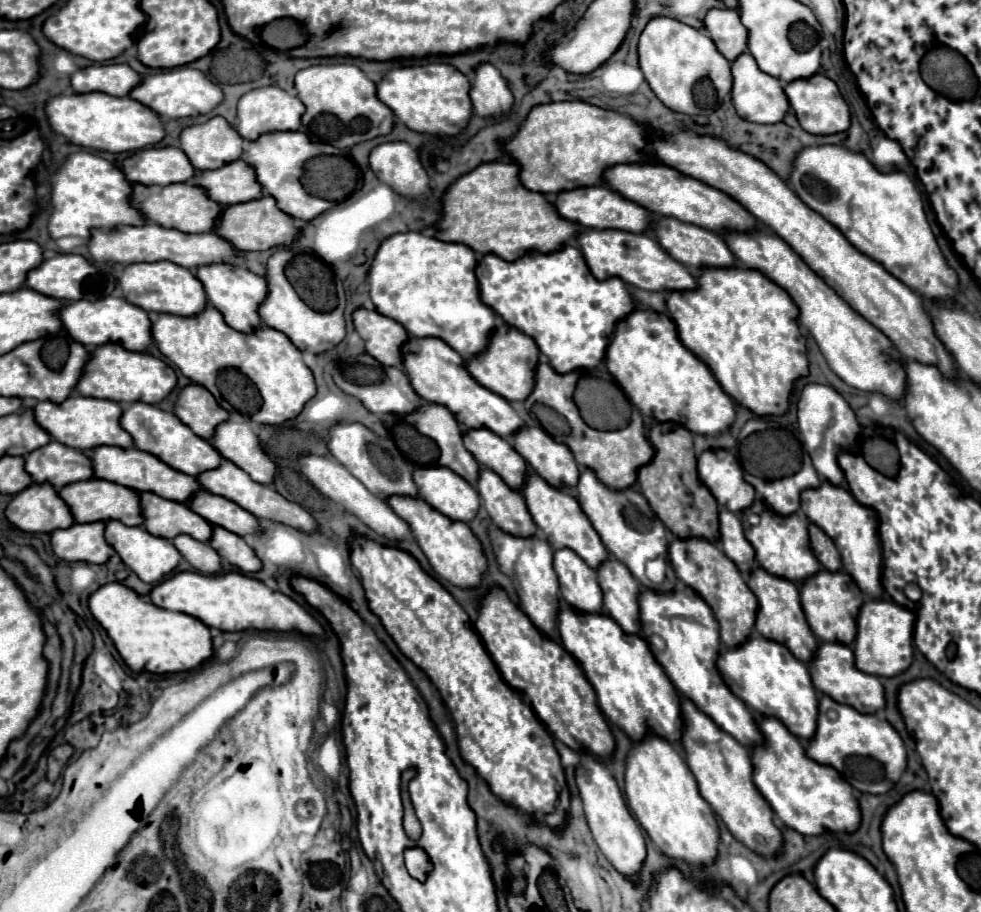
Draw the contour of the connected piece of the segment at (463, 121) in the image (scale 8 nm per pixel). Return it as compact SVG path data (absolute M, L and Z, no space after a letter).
M425 64L425 66L405 66L405 68L393 68L389 70L381 82L377 82L377 98L387 104L393 114L411 130L415 132L427 132L427 134L445 134L453 136L459 130L463 130L469 122L469 116L473 112L471 100L469 100L469 80L451 64Z

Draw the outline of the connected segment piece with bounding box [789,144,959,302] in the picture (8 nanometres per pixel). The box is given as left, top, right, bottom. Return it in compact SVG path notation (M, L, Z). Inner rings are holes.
M825 144L797 152L789 182L791 190L837 226L859 252L883 264L925 300L953 300L959 288L957 274L947 266L925 218L921 196L905 172L879 172L861 152Z

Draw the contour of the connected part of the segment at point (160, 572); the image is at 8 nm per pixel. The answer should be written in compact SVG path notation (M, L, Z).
M109 520L107 526L105 526L105 540L107 544L119 554L119 558L143 580L143 582L149 582L149 584L155 584L159 582L165 574L169 574L177 562L181 560L181 554L177 552L177 548L171 544L171 540L165 540L165 538L157 538L157 536L151 536L143 526L125 526L117 520Z

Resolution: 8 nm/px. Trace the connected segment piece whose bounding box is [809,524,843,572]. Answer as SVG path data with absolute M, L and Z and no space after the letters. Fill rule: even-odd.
M809 524L809 538L811 538L811 548L821 566L829 572L839 572L843 564L833 540L829 540L829 536L825 536L825 532L821 532L821 528L817 528L815 524Z

